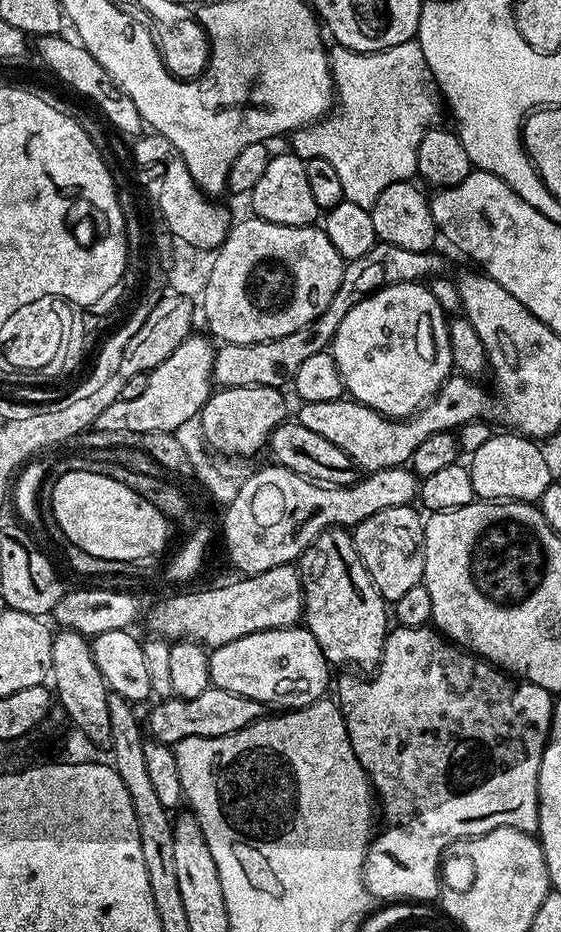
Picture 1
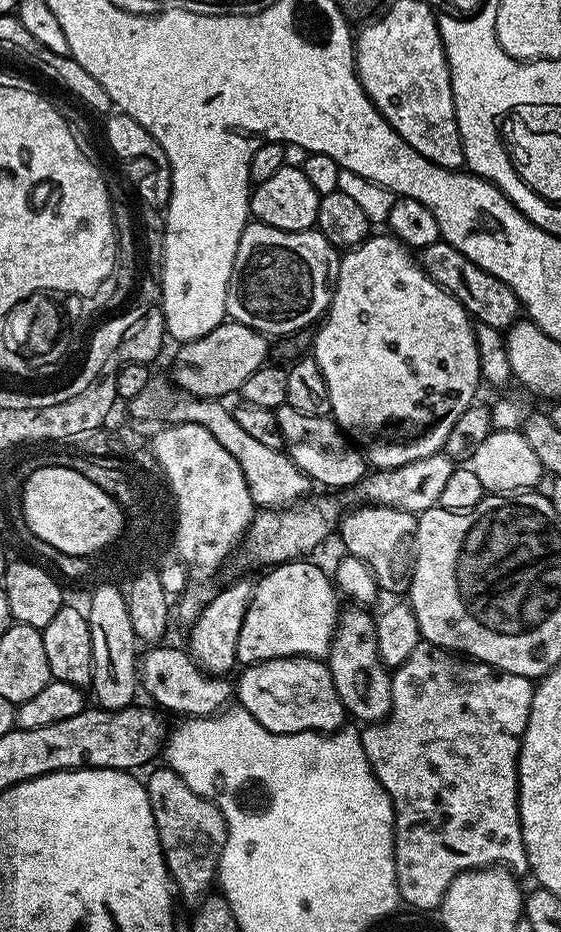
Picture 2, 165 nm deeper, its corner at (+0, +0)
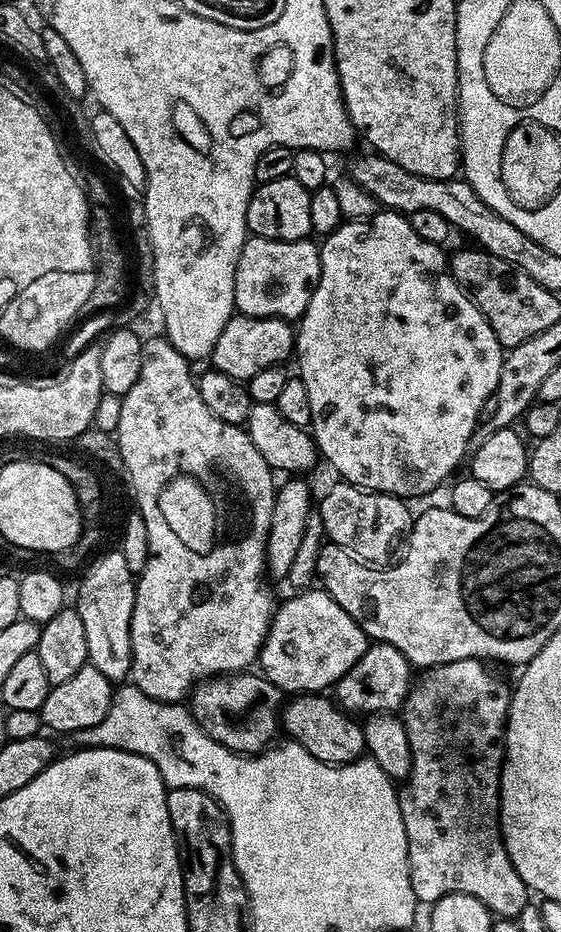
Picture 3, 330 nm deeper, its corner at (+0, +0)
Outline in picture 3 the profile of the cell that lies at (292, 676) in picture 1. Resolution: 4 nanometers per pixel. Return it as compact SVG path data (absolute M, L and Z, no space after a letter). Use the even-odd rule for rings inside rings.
M296 694L283 705L282 728L295 743L327 764L349 764L365 755L364 730L328 694Z

